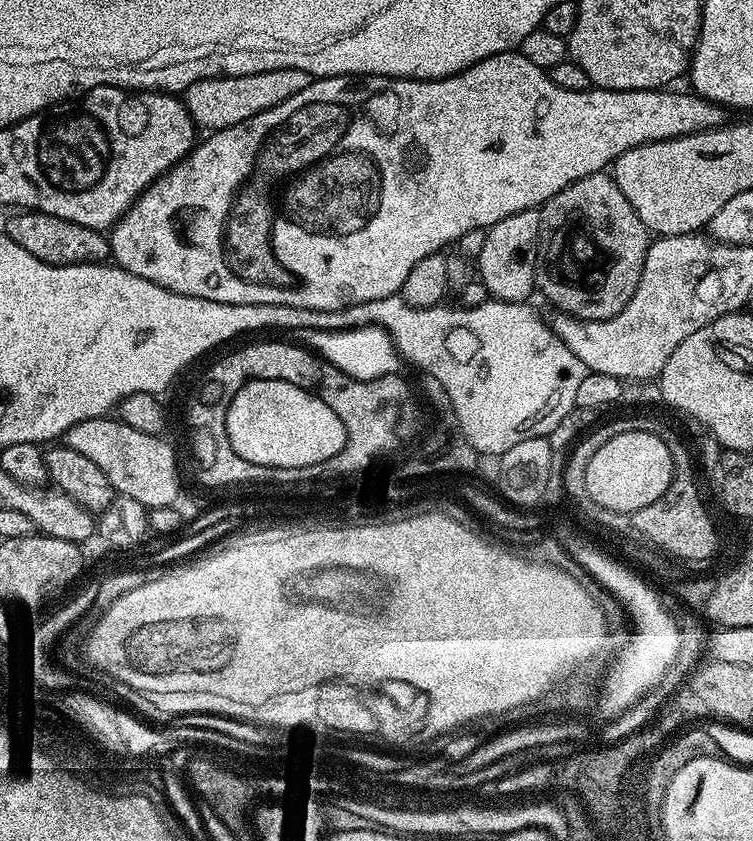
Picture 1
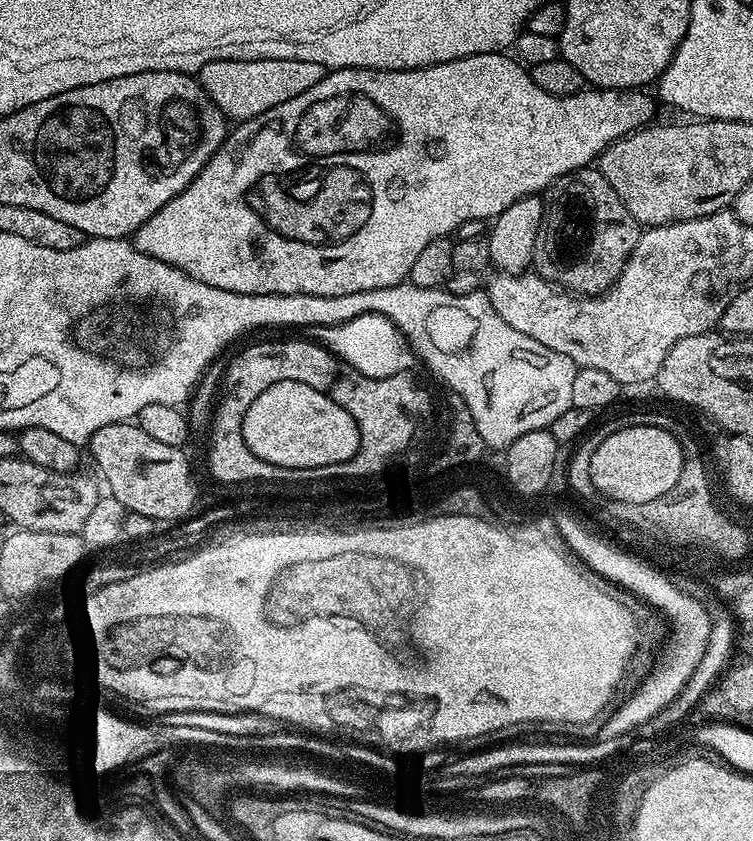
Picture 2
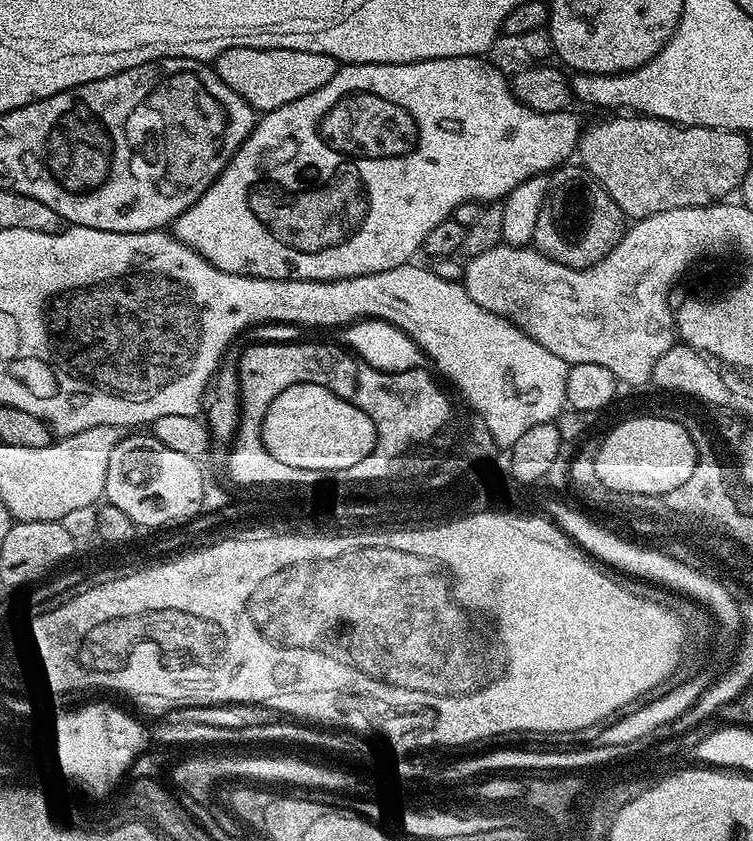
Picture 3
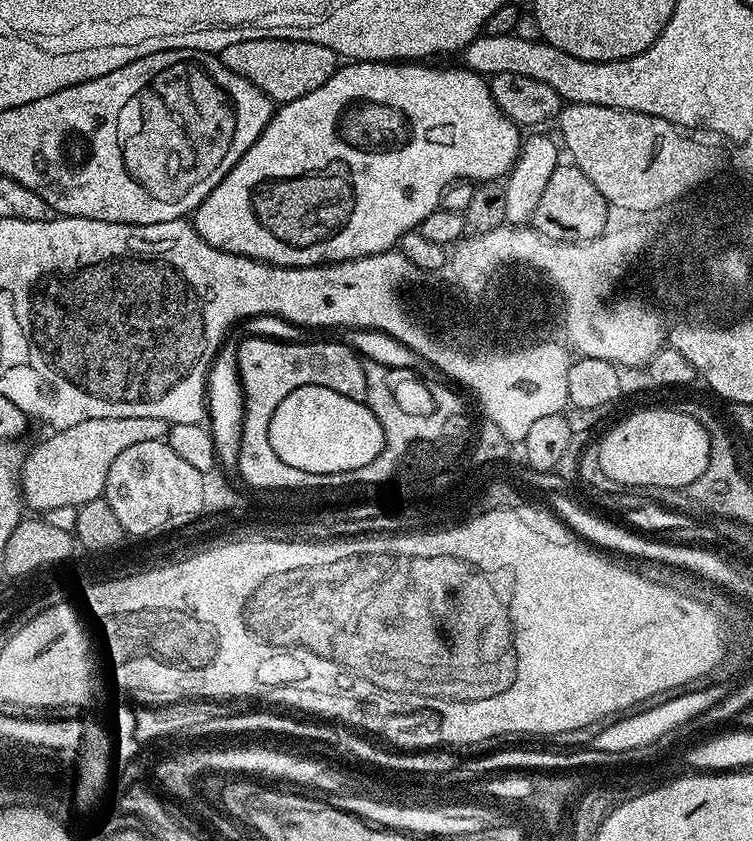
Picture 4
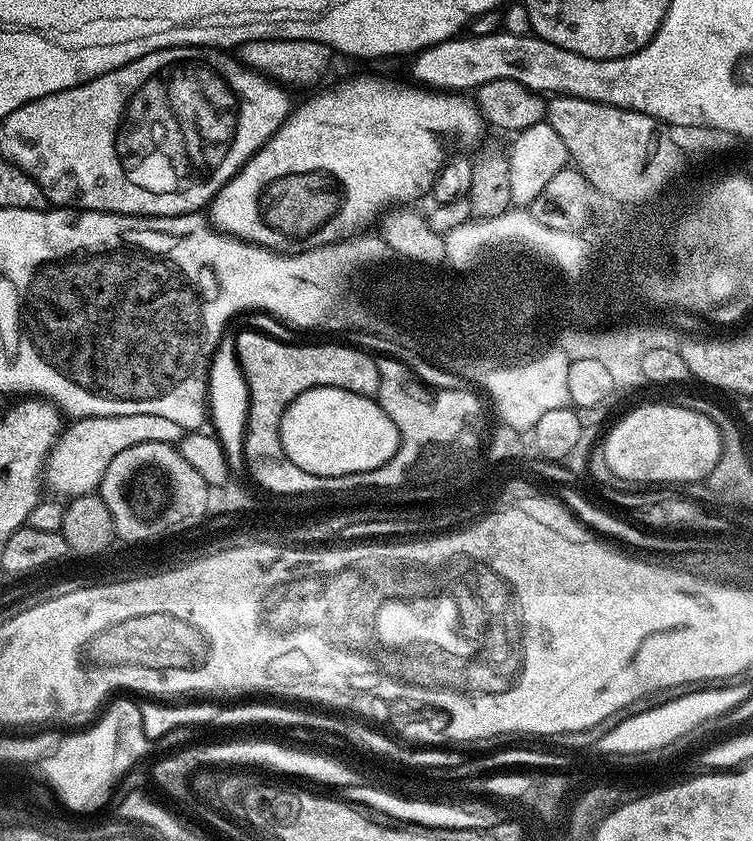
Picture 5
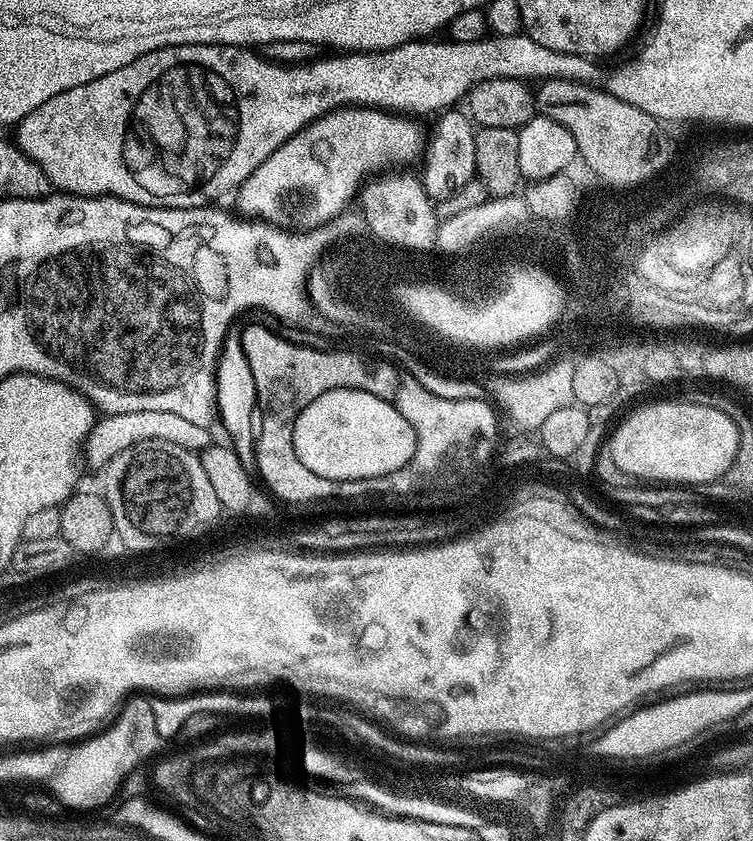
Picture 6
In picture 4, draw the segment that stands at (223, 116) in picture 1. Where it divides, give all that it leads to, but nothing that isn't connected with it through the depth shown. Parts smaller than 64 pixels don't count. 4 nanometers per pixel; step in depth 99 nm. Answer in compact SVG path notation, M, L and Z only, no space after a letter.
M244 39L218 54L228 69L246 77L278 104L288 103L324 85L340 66L340 57L320 43L292 39Z

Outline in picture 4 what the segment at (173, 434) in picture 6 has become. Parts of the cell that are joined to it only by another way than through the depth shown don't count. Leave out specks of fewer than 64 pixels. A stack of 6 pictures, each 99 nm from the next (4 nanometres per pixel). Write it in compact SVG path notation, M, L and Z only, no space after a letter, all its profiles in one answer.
M90 418L90 422L78 422L78 426L73 428L62 428L51 433L49 440L44 440L37 446L33 452L29 451L24 458L24 466L22 469L22 500L25 505L28 504L33 508L33 513L46 514L50 510L54 510L58 506L74 506L79 508L81 504L90 502L91 500L101 499L104 487L106 486L106 474L110 470L110 466L114 462L114 458L118 458L118 454L122 454L122 450L126 450L126 446L134 446L134 442L154 442L155 440L164 440L167 437L170 425L166 420L158 418Z

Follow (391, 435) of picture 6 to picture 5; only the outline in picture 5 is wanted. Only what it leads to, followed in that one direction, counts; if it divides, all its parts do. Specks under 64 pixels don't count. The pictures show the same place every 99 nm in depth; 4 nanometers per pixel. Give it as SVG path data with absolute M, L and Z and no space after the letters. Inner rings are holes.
M315 388L306 390L282 418L282 446L294 466L315 476L350 475L382 466L399 450L399 431L373 397L333 388L328 395L320 394L320 408L316 408L317 395ZM360 404L368 404L368 408L360 408ZM360 416L364 416L364 424L360 424Z

